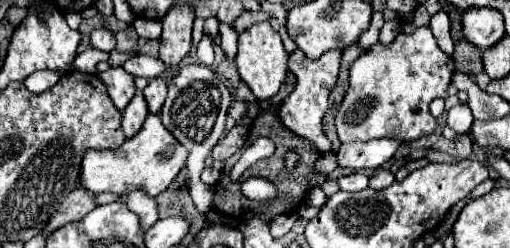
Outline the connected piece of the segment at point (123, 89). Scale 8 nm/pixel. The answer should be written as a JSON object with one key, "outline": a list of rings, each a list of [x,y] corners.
{"outline":[[[111,67],[105,73],[99,73],[99,79],[107,87],[107,93],[113,99],[115,107],[119,111],[123,111],[137,91],[135,77],[131,73],[127,73],[123,67]]]}

